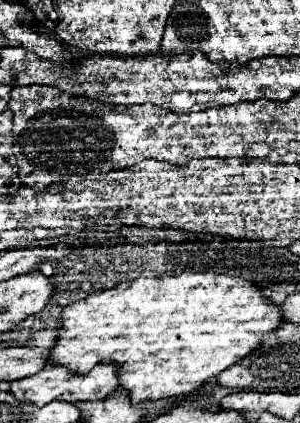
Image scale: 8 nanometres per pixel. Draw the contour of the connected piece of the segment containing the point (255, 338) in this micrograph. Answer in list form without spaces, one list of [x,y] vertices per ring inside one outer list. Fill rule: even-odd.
[[[185,271],[173,277],[139,277],[105,291],[93,291],[87,299],[67,305],[61,313],[57,343],[49,349],[47,363],[67,367],[71,373],[89,373],[97,363],[117,365],[119,385],[129,391],[131,403],[157,401],[187,395],[203,381],[219,375],[247,357],[263,341],[263,335],[281,325],[279,307],[267,303],[261,291],[241,277]]]

